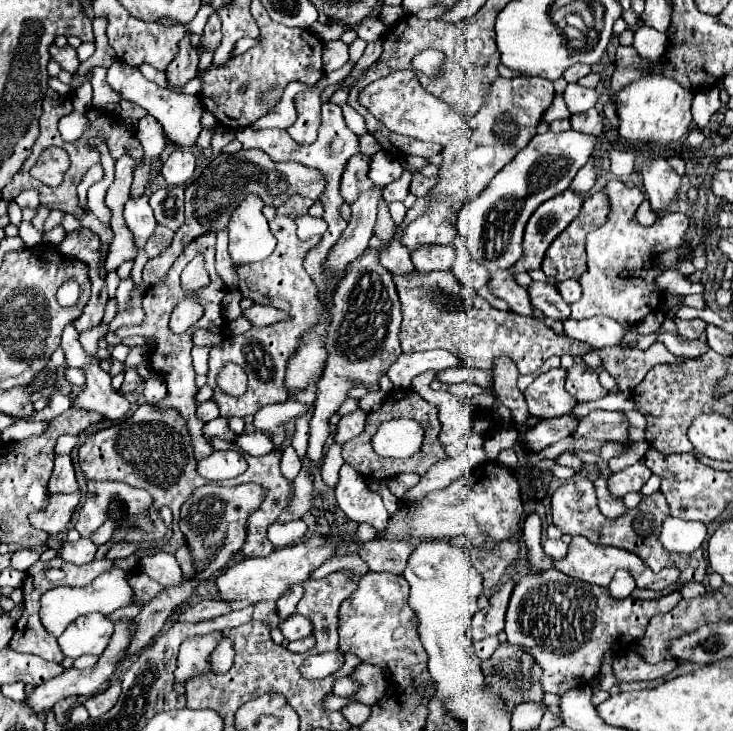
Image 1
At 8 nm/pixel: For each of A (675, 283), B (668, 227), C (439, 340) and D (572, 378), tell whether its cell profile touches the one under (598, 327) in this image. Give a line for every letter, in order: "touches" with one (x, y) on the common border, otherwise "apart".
A: apart
B: touches (602, 316)
C: touches (579, 341)
D: apart

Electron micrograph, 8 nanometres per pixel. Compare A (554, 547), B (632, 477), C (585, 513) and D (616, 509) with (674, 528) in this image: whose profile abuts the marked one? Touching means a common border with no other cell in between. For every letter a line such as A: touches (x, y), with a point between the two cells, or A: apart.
A: apart
B: apart
C: touches (682, 552)
D: apart

